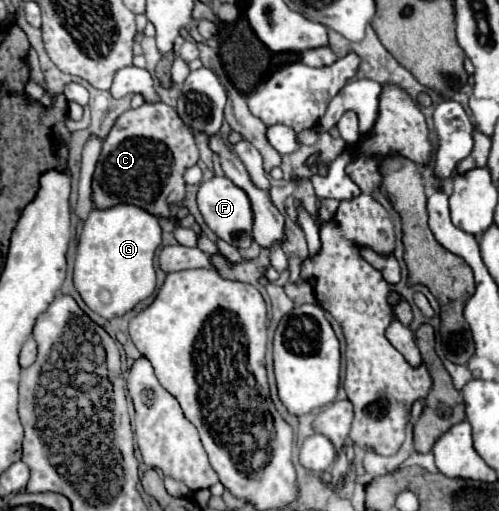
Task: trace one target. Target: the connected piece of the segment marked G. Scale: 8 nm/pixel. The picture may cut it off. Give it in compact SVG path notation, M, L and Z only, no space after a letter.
M114 205L114 209L92 209L82 227L76 263L74 287L84 303L104 319L128 313L142 299L148 299L156 289L154 253L162 243L158 217L138 209L136 205Z

